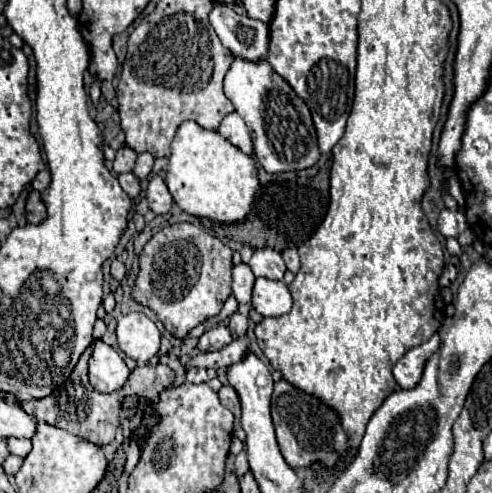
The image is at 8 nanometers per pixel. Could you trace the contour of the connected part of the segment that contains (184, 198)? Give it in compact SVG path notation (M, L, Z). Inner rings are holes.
M184 121L172 141L166 185L182 211L210 221L236 223L252 209L258 191L258 169L252 157L236 149L218 131L208 131L194 121Z

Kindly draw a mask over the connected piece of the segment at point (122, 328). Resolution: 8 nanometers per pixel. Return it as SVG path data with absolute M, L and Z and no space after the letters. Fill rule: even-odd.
M144 313L122 315L116 327L118 347L134 361L146 363L160 349L160 331Z

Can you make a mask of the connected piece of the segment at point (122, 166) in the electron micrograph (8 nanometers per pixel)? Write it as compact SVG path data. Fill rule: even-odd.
M122 147L116 151L116 159L114 159L114 171L120 173L128 173L132 171L136 165L136 153L130 147Z

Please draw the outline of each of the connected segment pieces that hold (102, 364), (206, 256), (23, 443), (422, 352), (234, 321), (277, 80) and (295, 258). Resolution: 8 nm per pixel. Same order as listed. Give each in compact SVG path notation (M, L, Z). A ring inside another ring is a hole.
M96 341L96 349L88 363L88 375L96 391L112 393L112 391L122 389L122 385L128 381L130 369L110 345Z
M192 223L170 225L170 227L162 229L160 233L156 233L144 245L142 255L140 255L140 273L138 273L136 285L132 289L132 299L136 303L152 309L168 333L172 333L178 339L184 339L196 325L200 325L202 321L206 321L210 317L216 317L222 311L224 301L232 295L232 289L230 289L232 253L234 251L230 247L226 247L220 239L206 233L202 227L196 227ZM166 241L190 241L190 245L194 245L194 249L198 249L198 281L194 281L194 285L190 285L190 293L186 293L186 297L178 297L178 301L162 301L162 297L154 297L154 289L150 289L150 269L154 269L154 257L158 257L158 253L162 253L162 245L166 245Z
M10 437L8 439L8 449L10 453L14 455L20 455L20 457L26 457L32 449L32 441L30 439L16 439L16 437Z
M434 333L426 343L412 347L396 365L394 365L394 379L402 389L414 389L418 381L422 379L424 365L430 359L430 355L440 347L440 337Z
M234 313L234 315L230 317L228 329L230 329L230 333L232 333L234 337L242 337L242 335L246 333L246 329L248 329L248 319L246 319L244 315L240 315L240 313Z
M236 57L224 77L224 93L236 107L236 113L246 121L254 141L254 155L266 173L300 171L318 163L320 151L310 111L292 87L274 73L268 61L252 63Z
M286 249L286 251L282 253L282 257L284 257L286 267L288 267L292 273L298 273L298 269L300 269L300 255L298 255L298 251L296 251L296 249Z

